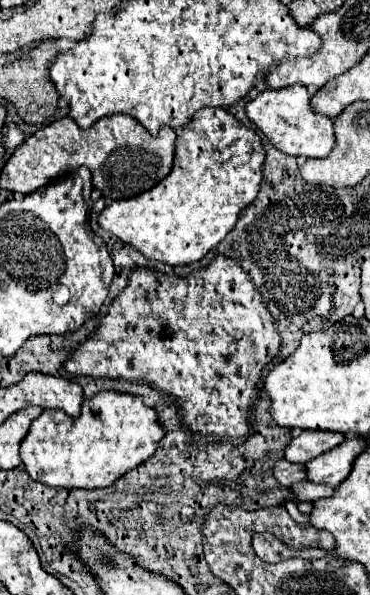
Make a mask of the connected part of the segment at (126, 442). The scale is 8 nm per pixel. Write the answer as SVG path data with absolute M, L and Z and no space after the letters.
M100 391L82 403L82 413L76 419L68 417L60 409L44 409L42 415L36 421L32 421L30 431L22 441L20 457L24 469L34 481L64 489L78 489L78 487L96 489L96 487L110 487L126 471L144 463L156 451L162 437L164 431L156 421L156 411L152 407L146 407L140 397L136 401L136 397L128 393Z

